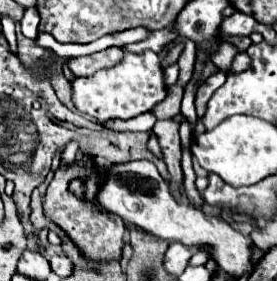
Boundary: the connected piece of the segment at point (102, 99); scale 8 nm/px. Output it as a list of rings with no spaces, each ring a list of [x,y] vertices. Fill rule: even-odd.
[[[144,51],[142,55],[126,53],[122,63],[106,71],[98,71],[98,75],[72,79],[72,101],[76,103],[78,111],[92,115],[100,123],[112,117],[132,119],[140,113],[152,111],[152,107],[160,103],[164,97],[166,97],[166,85],[162,77],[160,57],[154,51]]]

